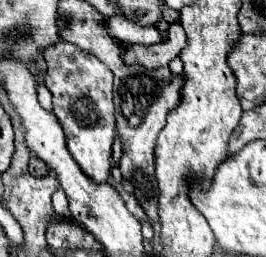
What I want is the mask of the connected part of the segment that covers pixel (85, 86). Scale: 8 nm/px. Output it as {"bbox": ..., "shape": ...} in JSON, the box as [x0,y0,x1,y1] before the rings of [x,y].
{"bbox":[45,42,115,184],"shape":[[[61,42],[45,52],[47,76],[45,86],[53,94],[53,114],[63,126],[67,148],[79,168],[95,184],[105,184],[111,176],[111,144],[115,138],[115,108],[113,108],[113,74],[95,58],[81,52],[77,46]]]}

